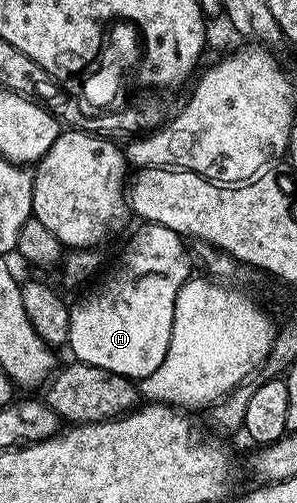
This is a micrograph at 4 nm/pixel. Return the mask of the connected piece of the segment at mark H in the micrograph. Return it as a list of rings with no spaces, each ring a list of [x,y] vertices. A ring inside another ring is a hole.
[[[142,222],[141,228],[129,239],[129,244],[121,251],[113,272],[101,283],[98,291],[89,291],[69,309],[68,350],[73,350],[72,358],[78,363],[98,366],[132,381],[146,379],[167,357],[167,345],[171,345],[171,329],[175,317],[175,297],[177,291],[191,277],[189,271],[194,260],[191,251],[185,248],[186,240],[167,229],[167,225]]]

